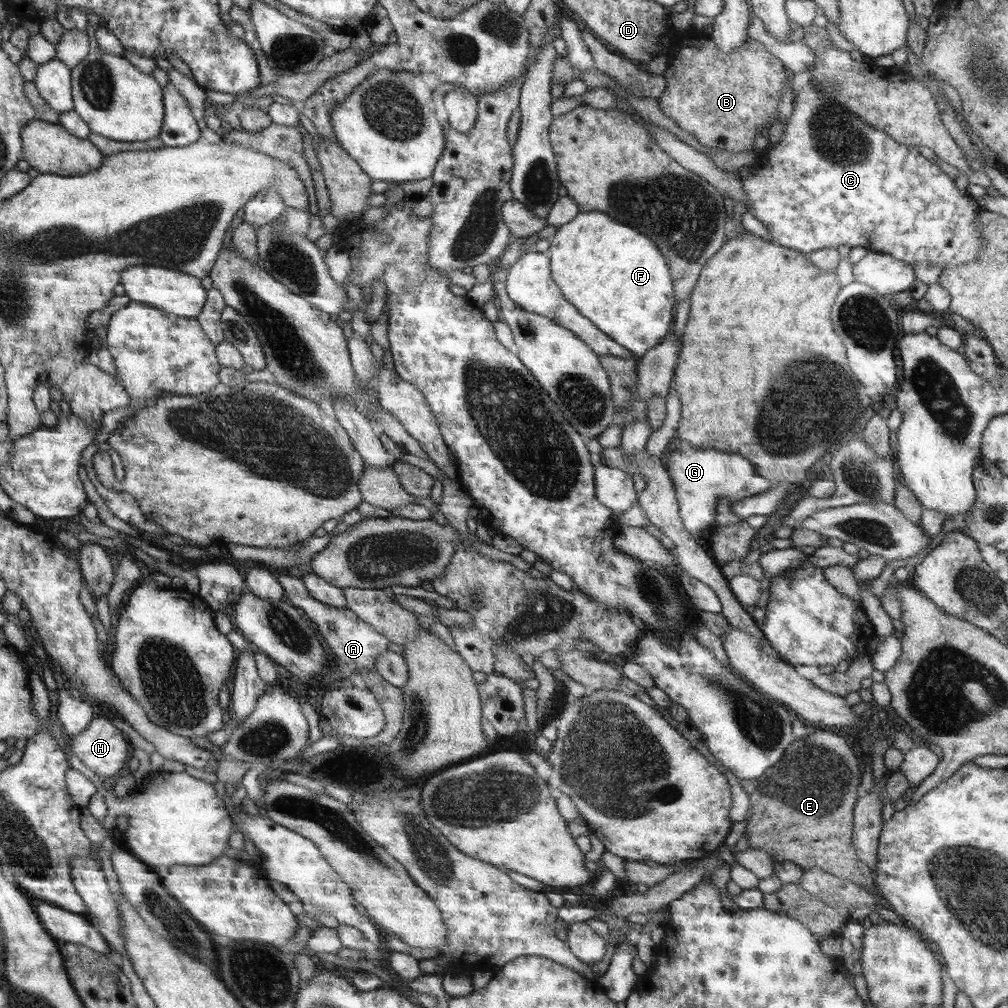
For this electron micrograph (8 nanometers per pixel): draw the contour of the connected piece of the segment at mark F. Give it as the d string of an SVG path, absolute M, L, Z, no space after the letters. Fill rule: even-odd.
M579 212L572 221L558 227L548 255L552 259L552 278L566 298L570 298L569 301L574 302L573 305L578 306L586 318L598 322L598 330L610 335L630 352L640 357L668 336L674 322L674 282L666 258L648 236L632 226L612 220L608 214Z

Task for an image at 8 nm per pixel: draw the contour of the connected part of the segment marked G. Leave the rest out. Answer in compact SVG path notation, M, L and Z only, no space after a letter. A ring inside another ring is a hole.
M680 443L681 449L667 452L666 467L671 476L678 498L680 520L690 536L697 541L708 538L714 530L714 512L720 498L726 498L729 503L752 497L774 487L774 482L762 475L757 467L744 455L716 449L697 449Z

